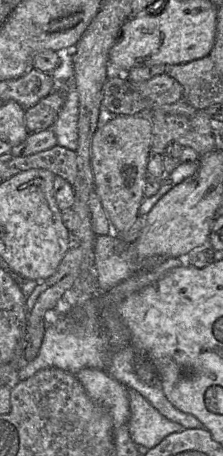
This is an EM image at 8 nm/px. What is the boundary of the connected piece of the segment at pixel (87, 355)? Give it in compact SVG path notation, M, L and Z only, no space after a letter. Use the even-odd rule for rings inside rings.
M93 264L91 272L90 270L86 270L81 275L79 275L73 286L66 290L59 299L54 309L57 314L57 320L55 323L45 326L44 336L37 356L32 361L26 363L20 368L17 374L17 381L25 380L34 375L39 370L51 367L60 368L72 374L76 374L83 368L106 370L111 351L108 348L106 336L103 330L100 328L98 304L95 301L97 292L98 284L96 269Z

